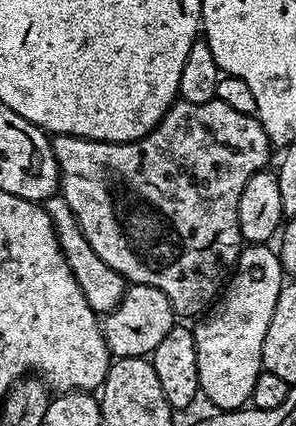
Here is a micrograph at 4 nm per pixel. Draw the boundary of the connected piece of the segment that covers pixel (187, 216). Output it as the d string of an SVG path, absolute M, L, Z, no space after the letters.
M217 97L208 101L204 105L192 105L176 101L168 109L168 113L163 117L162 122L156 125L142 139L137 139L131 143L105 143L104 141L92 141L84 137L75 135L56 135L52 139L56 161L58 162L58 178L60 180L60 194L72 209L84 237L88 237L88 245L104 261L104 265L112 265L116 273L120 273L126 279L127 284L152 285L152 289L160 289L164 297L174 306L175 316L194 315L198 317L203 314L219 298L228 276L231 274L240 250L244 246L244 240L238 228L238 206L240 205L240 193L244 193L244 185L257 171L267 170L272 154L272 148L260 121L254 115L245 115L236 109L224 105Z

